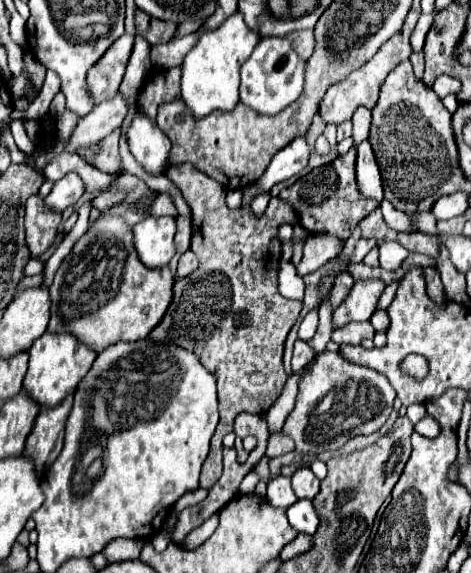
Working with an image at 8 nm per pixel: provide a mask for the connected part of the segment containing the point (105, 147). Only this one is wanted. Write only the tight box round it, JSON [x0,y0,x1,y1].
[76,130,124,176]

